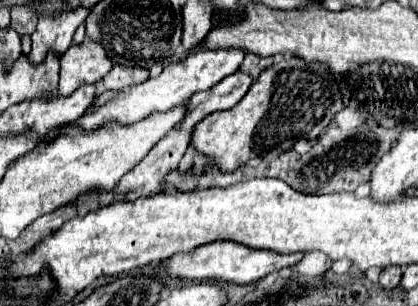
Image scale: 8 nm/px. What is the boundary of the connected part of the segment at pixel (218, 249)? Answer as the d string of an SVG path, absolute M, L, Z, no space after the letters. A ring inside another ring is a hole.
M215 240L215 244L203 244L203 246L195 248L195 252L187 252L187 254L169 258L167 262L163 262L163 268L167 268L171 274L175 274L179 278L217 280L217 282L231 282L231 284L253 284L271 272L297 264L301 258L303 258L303 252L279 254L279 252L267 252L267 250L259 250L259 248L245 248L243 244L231 244L231 240Z

